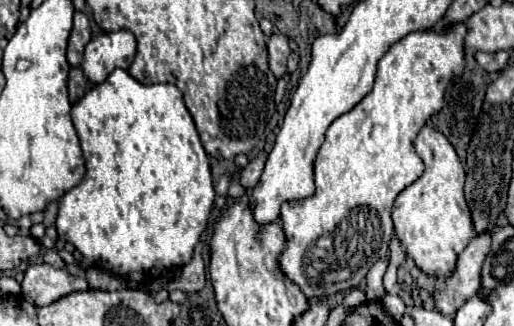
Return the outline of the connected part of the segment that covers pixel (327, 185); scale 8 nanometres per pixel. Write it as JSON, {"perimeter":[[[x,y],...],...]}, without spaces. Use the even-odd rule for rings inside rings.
{"perimeter":[[[453,23],[445,25],[441,31],[413,31],[397,41],[379,61],[373,89],[351,111],[343,113],[329,125],[325,143],[321,145],[315,161],[315,195],[303,201],[283,203],[281,221],[287,247],[279,257],[279,265],[311,301],[335,295],[341,289],[345,291],[359,287],[361,281],[365,281],[371,265],[389,253],[389,241],[393,237],[393,201],[405,187],[415,183],[425,169],[423,161],[415,153],[413,141],[429,117],[441,111],[445,89],[451,79],[465,71],[465,35],[465,23]]]}

